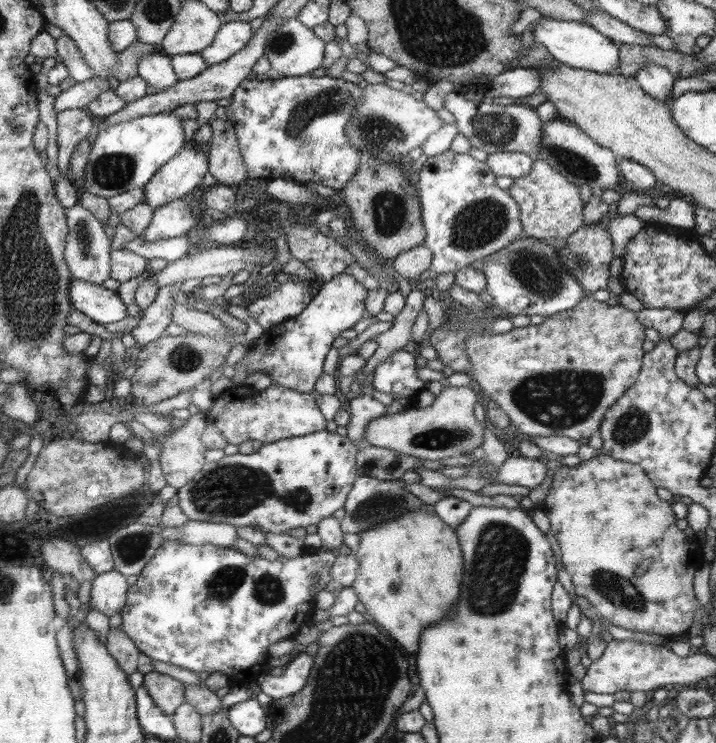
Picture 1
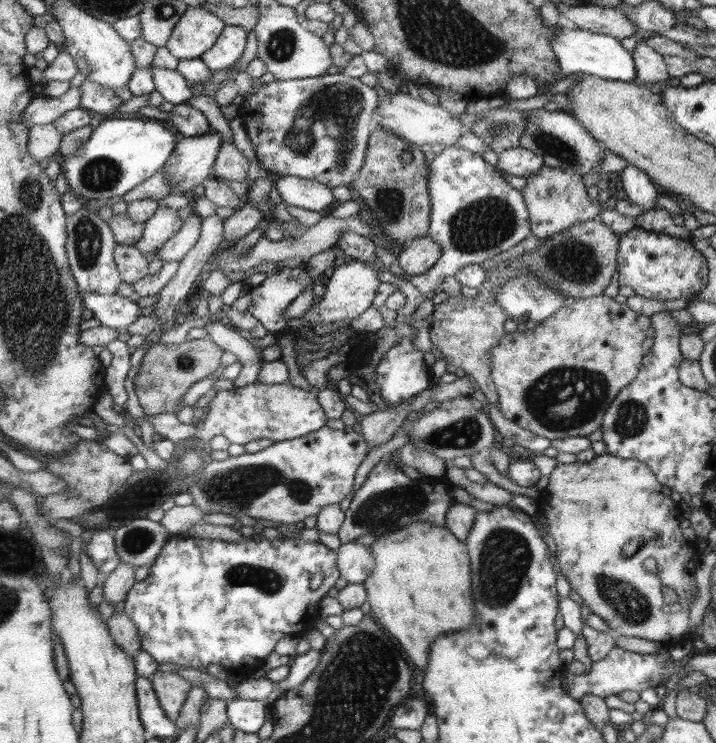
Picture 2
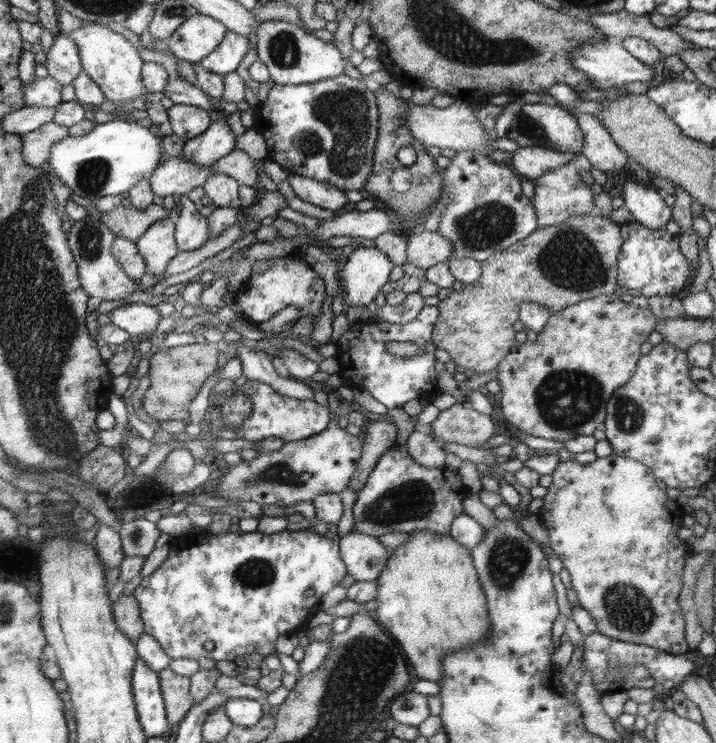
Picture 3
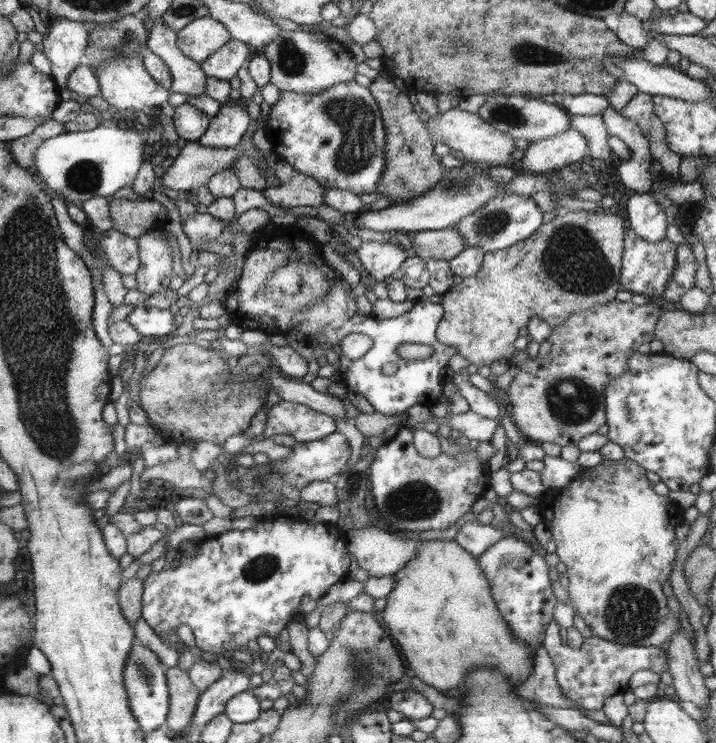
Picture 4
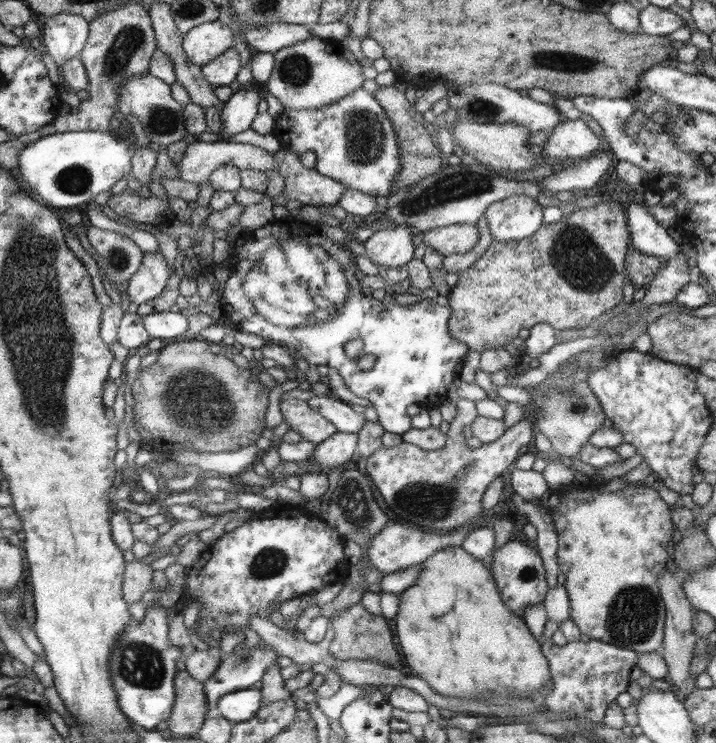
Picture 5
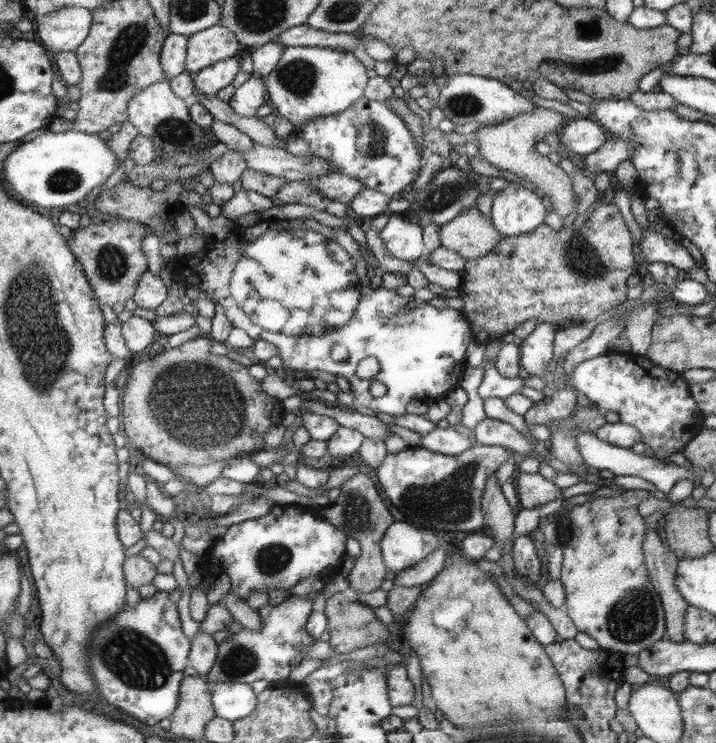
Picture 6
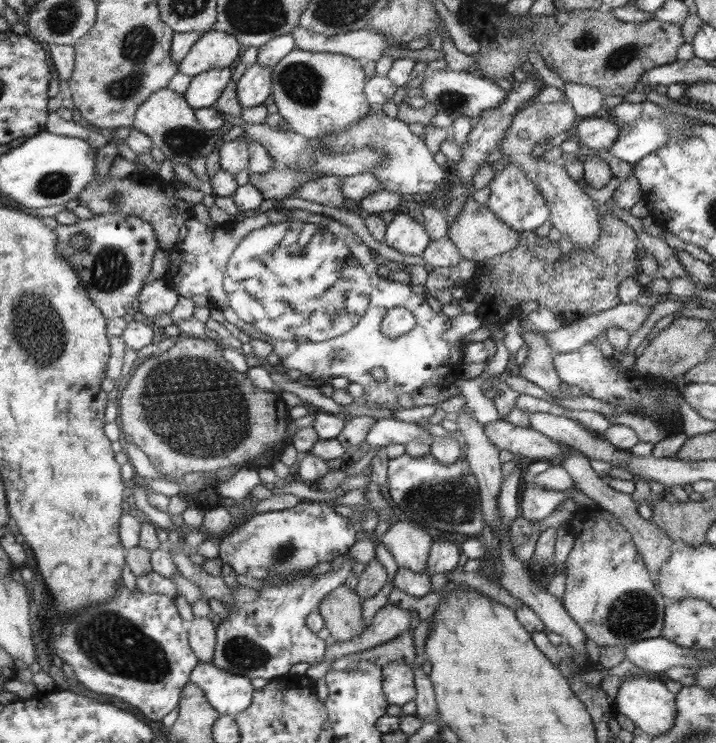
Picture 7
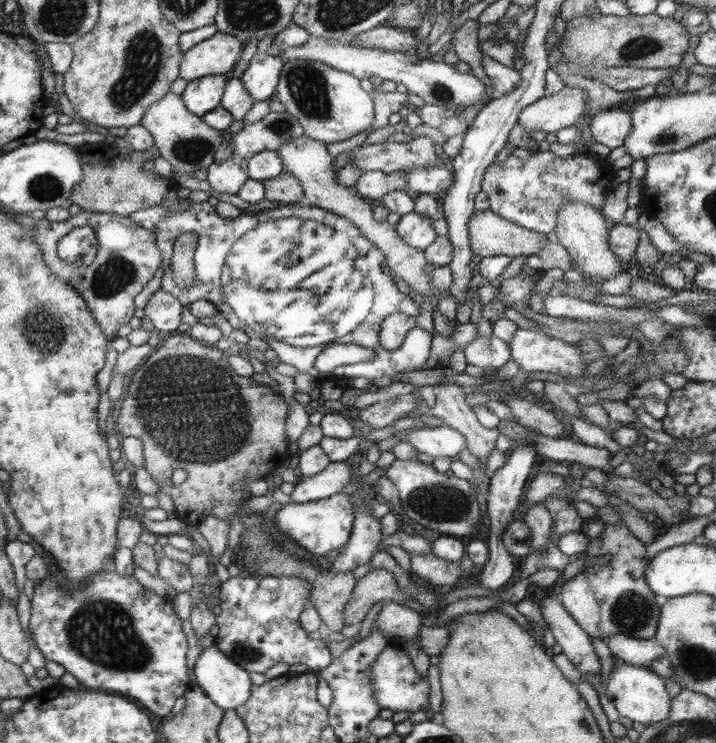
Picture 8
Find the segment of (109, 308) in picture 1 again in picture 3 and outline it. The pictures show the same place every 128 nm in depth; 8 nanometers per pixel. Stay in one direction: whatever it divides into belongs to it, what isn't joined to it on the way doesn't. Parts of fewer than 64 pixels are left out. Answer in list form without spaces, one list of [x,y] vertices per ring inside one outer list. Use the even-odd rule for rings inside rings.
[[[124,304],[110,310],[109,314],[112,323],[136,339],[156,330],[158,320],[162,319],[155,307],[146,304]]]

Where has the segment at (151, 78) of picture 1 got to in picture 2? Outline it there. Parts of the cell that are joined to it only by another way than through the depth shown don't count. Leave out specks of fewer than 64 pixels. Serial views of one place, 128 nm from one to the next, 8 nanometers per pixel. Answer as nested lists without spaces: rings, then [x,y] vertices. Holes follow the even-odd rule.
[[[158,66],[150,68],[154,77],[155,91],[164,97],[164,101],[177,105],[187,102],[194,96],[190,83],[176,70],[166,70]]]

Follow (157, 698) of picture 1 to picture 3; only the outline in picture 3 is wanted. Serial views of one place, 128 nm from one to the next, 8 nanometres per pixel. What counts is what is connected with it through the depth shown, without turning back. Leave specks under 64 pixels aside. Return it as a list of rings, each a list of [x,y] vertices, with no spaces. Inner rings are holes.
[[[169,667],[158,673],[167,718],[172,725],[178,724],[194,705],[194,699],[191,697],[191,677],[178,675]]]

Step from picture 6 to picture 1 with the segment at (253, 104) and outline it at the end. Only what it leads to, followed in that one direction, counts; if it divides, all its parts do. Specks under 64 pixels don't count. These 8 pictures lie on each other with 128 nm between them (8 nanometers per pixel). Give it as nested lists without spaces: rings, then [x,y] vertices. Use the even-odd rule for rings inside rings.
[[[191,142],[143,186],[144,201],[157,209],[182,199],[202,182],[208,171],[208,146],[198,147]]]

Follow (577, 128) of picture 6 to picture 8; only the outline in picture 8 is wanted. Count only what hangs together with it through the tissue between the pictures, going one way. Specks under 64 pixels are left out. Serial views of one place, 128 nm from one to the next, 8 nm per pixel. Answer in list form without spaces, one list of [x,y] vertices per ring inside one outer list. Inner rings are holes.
[[[623,107],[599,112],[590,120],[589,127],[592,138],[596,142],[608,147],[611,151],[622,147],[631,129],[629,110]]]

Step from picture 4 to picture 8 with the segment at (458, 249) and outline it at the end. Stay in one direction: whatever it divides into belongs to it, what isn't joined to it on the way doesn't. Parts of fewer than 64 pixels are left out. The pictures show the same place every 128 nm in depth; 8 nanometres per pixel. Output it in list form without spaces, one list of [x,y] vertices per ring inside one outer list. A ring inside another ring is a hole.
[[[487,209],[485,211],[476,211],[468,221],[470,246],[476,254],[476,258],[486,256],[530,256],[540,252],[547,243],[547,235],[528,230],[523,226],[518,226],[506,218],[502,218],[494,211]]]

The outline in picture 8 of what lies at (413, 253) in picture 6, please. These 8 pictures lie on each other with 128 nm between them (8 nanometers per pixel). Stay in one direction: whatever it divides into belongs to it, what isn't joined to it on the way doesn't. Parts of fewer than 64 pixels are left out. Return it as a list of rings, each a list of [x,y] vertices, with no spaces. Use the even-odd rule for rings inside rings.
[[[414,211],[402,215],[395,229],[404,242],[418,250],[425,251],[439,237],[434,227],[434,219]]]

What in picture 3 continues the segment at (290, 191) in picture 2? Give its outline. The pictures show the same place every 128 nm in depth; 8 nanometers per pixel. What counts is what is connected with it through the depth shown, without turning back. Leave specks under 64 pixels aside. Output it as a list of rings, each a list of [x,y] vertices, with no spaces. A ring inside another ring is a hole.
[[[289,174],[288,184],[292,187],[297,198],[302,198],[304,202],[310,202],[325,208],[326,210],[340,210],[340,208],[350,208],[351,202],[347,199],[346,193],[336,186],[320,182],[313,178]]]

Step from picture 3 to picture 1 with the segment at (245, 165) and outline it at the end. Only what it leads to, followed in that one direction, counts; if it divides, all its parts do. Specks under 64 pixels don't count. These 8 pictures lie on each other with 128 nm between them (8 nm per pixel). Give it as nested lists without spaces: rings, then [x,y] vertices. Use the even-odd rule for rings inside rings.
[[[214,114],[209,120],[213,130],[208,143],[208,169],[217,184],[235,187],[247,180],[244,158],[235,135],[235,126],[228,120],[221,120]]]

